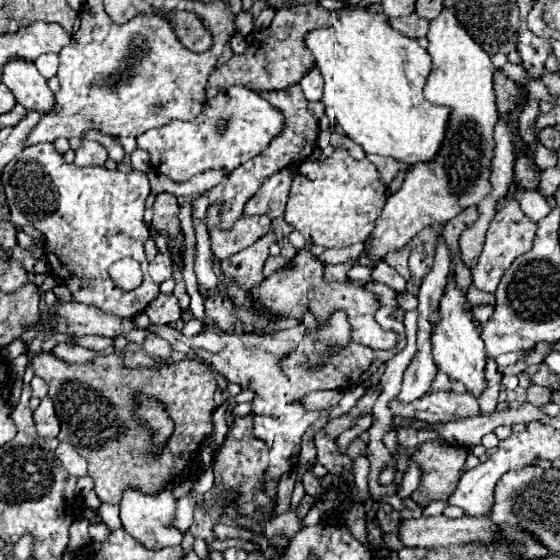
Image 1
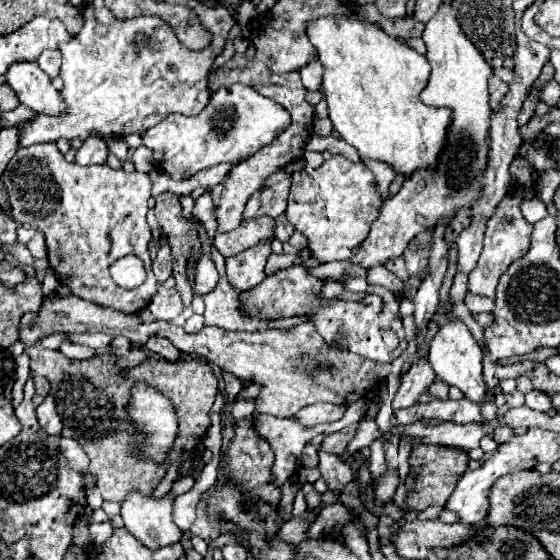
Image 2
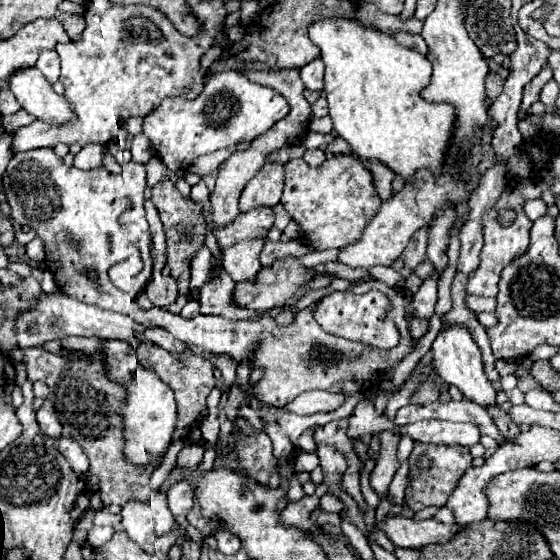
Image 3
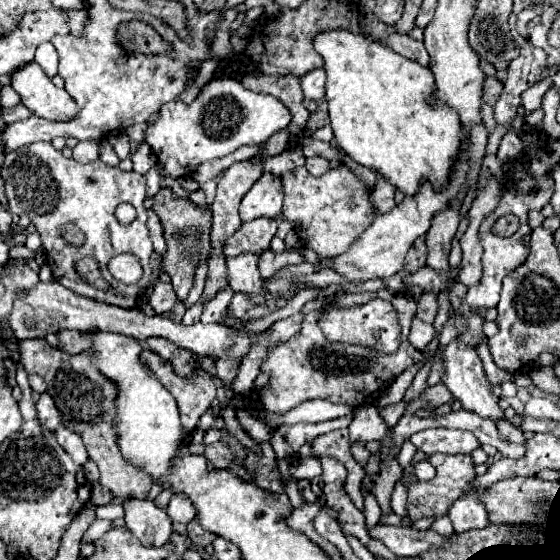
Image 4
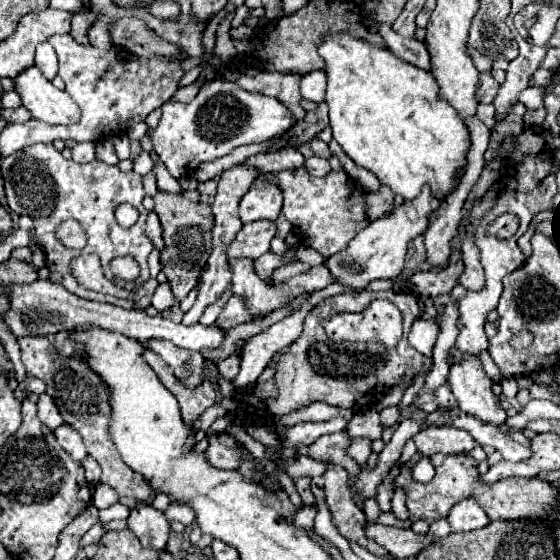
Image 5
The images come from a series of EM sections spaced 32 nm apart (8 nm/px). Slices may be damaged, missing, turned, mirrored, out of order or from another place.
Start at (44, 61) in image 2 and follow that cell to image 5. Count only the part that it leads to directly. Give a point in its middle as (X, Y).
(46, 57)

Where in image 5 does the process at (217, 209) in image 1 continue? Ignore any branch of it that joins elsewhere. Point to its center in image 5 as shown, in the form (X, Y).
(255, 237)

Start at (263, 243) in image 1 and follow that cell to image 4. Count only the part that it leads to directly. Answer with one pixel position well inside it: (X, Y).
(243, 270)

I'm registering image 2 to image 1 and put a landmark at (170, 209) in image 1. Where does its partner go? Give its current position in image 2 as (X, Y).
(173, 206)

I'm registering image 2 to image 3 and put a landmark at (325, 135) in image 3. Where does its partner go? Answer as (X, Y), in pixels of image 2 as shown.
(324, 138)

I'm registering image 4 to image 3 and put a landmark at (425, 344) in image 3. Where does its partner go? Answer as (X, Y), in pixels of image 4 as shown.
(426, 352)

